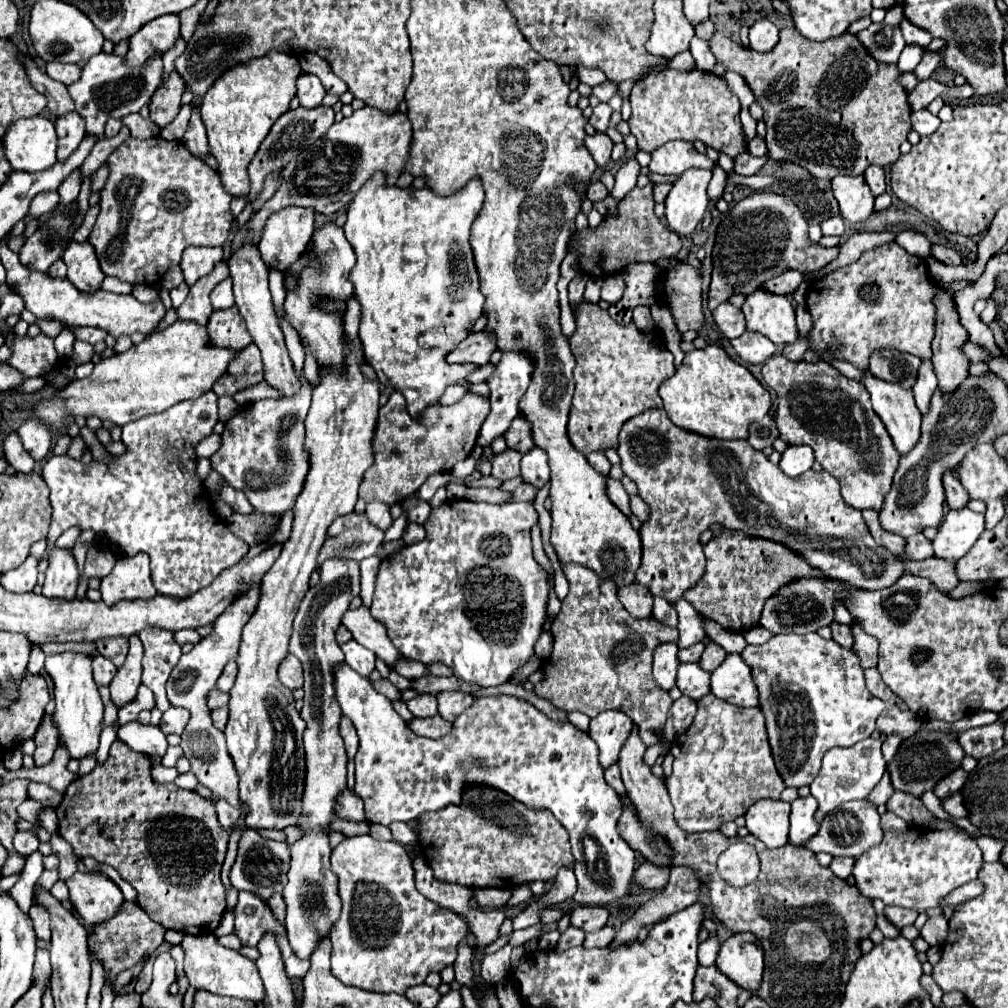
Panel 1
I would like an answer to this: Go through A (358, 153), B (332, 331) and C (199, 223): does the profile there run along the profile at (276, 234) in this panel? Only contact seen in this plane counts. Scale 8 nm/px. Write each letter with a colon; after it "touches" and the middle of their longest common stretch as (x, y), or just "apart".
A: touches (280, 211)
B: touches (295, 261)
C: apart

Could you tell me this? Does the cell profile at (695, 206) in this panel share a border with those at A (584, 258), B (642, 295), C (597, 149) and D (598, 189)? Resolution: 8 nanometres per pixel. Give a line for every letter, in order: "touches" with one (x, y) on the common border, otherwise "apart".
A: touches (672, 229)
B: apart
C: apart
D: apart

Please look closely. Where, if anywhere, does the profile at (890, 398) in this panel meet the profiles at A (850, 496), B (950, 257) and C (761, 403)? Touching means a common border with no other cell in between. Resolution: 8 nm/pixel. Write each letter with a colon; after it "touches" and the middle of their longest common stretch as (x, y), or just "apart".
A: touches (879, 418)
B: apart
C: apart

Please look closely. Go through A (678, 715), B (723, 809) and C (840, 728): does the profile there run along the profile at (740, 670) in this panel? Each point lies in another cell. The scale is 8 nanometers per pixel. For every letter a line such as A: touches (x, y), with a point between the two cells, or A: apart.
A: apart
B: touches (732, 703)
C: touches (752, 676)

